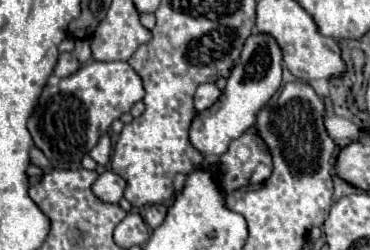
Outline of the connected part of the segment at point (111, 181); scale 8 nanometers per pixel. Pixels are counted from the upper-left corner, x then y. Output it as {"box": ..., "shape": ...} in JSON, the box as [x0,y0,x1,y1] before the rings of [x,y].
{"box":[92,170,126,204],"shape":[[[110,170],[100,174],[98,180],[92,184],[94,196],[100,198],[102,202],[108,202],[108,204],[118,204],[118,200],[124,194],[124,188],[126,188],[126,182],[118,174],[114,174]]]}

